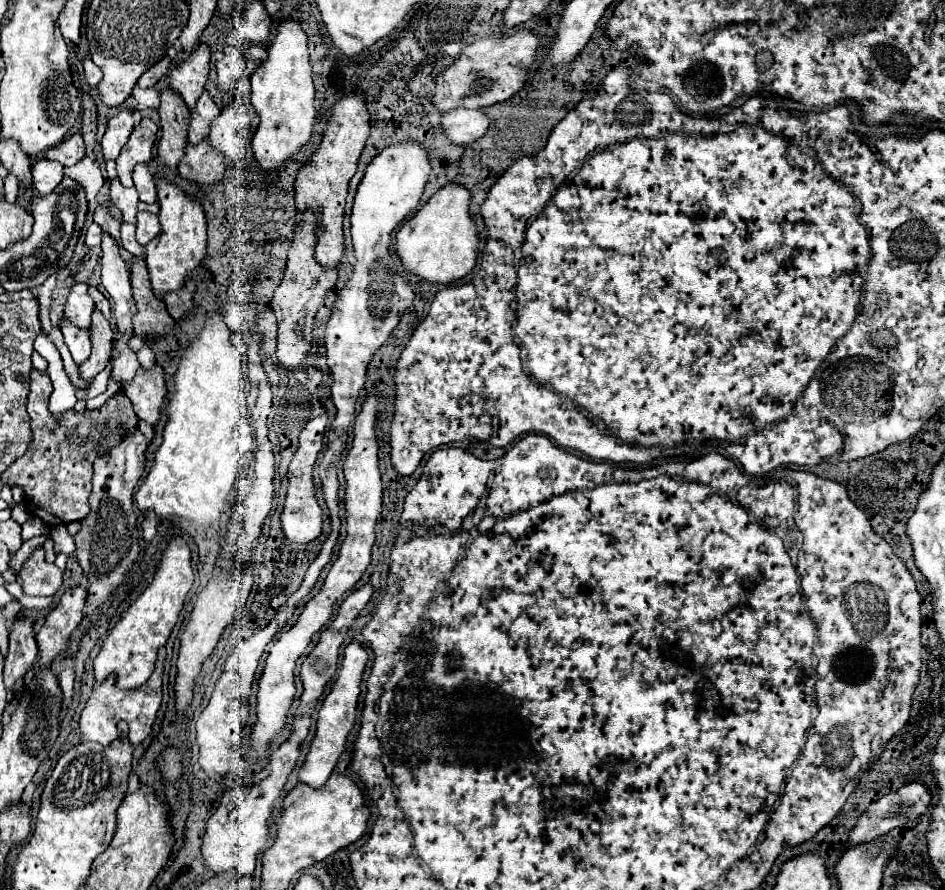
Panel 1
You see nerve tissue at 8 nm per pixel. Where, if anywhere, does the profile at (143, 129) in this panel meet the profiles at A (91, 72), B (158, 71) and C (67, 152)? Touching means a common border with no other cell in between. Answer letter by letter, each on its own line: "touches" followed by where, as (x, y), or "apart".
A: apart
B: apart
C: apart

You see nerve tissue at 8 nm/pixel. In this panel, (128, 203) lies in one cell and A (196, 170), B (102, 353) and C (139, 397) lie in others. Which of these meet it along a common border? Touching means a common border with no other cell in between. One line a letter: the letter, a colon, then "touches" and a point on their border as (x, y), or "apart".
A: apart
B: apart
C: apart

